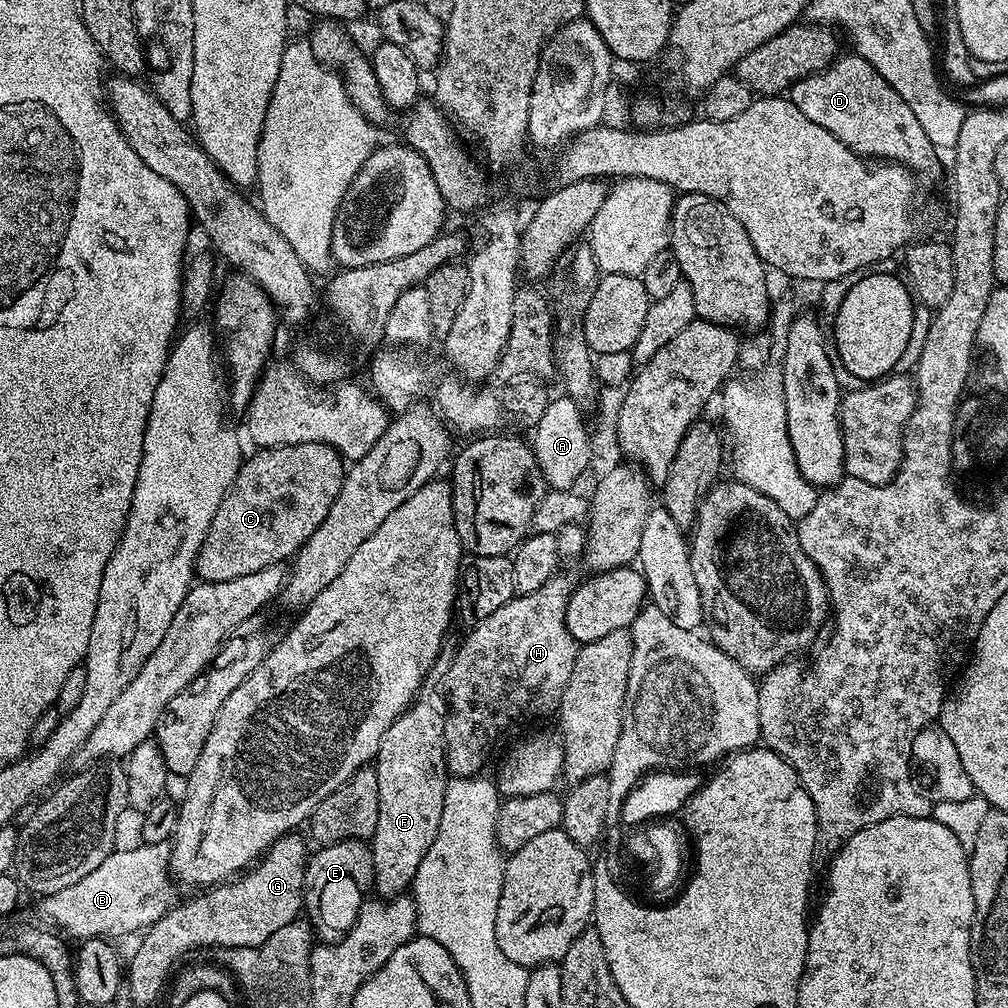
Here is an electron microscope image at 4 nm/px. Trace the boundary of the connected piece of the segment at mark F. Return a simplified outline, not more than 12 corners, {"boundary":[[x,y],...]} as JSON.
{"boundary":[[417,698],[374,761],[374,892],[407,893],[438,838],[445,713]]}

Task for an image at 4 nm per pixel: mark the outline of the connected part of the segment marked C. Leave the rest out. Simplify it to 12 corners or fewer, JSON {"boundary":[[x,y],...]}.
{"boundary":[[322,442],[241,463],[196,556],[205,583],[289,561],[346,479]]}

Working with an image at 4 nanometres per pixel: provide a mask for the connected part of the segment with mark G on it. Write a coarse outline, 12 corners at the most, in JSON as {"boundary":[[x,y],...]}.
{"boundary":[[278,837],[255,866],[177,903],[126,964],[154,1003],[195,948],[258,946],[298,919],[310,848]]}

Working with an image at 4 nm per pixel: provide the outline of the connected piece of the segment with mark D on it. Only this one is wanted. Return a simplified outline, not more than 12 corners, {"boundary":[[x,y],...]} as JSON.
{"boundary":[[855,54],[793,83],[810,122],[861,156],[938,179],[914,110]]}

